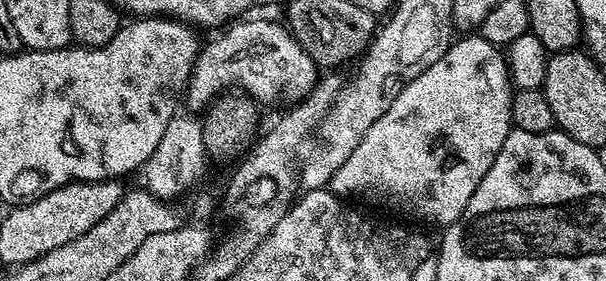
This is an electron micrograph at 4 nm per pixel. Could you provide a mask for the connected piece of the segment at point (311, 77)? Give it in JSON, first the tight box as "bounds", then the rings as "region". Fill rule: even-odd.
{"bounds":[184,17,320,113],"region":[[[246,17],[243,18],[241,21],[234,21],[229,24],[221,32],[223,33],[222,36],[219,37],[219,39],[214,39],[211,41],[210,44],[203,46],[201,50],[198,52],[198,60],[193,65],[193,68],[190,72],[190,82],[184,92],[184,103],[186,106],[186,103],[191,112],[194,113],[202,113],[207,110],[207,108],[210,106],[214,100],[221,95],[223,92],[229,92],[231,89],[241,89],[243,92],[247,93],[253,100],[257,101],[259,104],[264,105],[264,103],[270,103],[273,101],[273,99],[278,99],[281,97],[282,94],[285,93],[288,98],[294,99],[290,101],[301,101],[306,98],[307,95],[309,95],[310,90],[314,88],[314,84],[318,82],[320,78],[320,68],[317,63],[314,62],[314,58],[310,56],[306,52],[304,48],[302,48],[302,42],[296,38],[296,36],[293,35],[293,33],[290,32],[289,27],[283,25],[281,22],[273,23],[270,19],[250,19],[254,17]]]}

